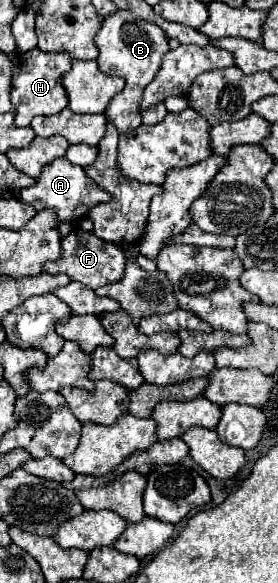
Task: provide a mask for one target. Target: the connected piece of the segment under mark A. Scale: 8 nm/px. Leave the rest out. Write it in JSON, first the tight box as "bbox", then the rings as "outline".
{"bbox":[19,157,111,221],"outline":[[[59,157],[51,165],[43,167],[37,183],[31,187],[25,187],[19,193],[19,199],[23,203],[33,205],[37,211],[45,209],[45,207],[53,207],[61,221],[69,221],[69,219],[79,219],[83,215],[87,215],[89,209],[97,203],[111,201],[111,195],[107,191],[103,191],[101,187],[97,187],[97,183],[85,175],[83,167],[69,163],[65,157]]]}

